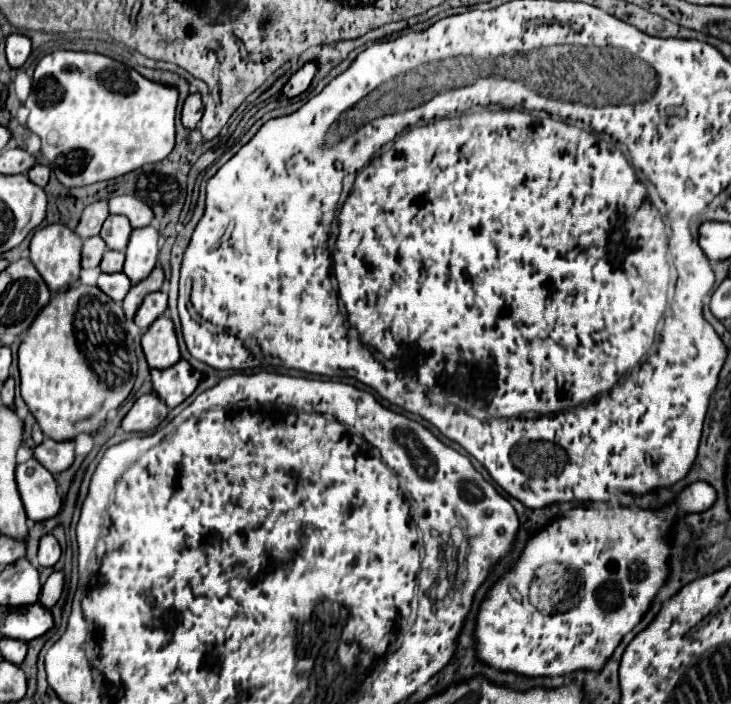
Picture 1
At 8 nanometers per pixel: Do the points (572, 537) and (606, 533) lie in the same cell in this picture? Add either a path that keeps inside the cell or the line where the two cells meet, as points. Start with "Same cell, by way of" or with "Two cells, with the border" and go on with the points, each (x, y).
Same cell, by way of (577, 529)

